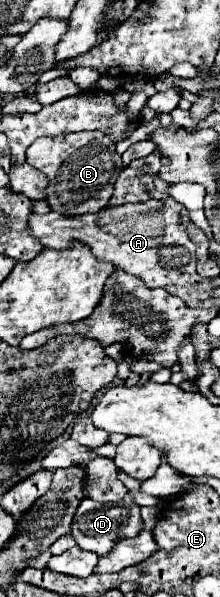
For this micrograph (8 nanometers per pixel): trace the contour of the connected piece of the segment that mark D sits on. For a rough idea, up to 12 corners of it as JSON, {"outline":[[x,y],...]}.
{"outline":[[131,496],[113,504],[83,498],[73,516],[81,550],[109,554],[141,530]]}

